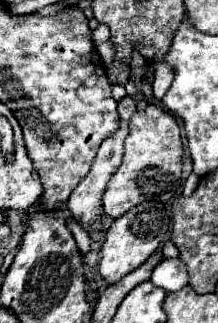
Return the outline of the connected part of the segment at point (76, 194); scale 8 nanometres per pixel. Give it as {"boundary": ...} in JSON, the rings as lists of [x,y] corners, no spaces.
{"boundary":[[[124,97],[120,103],[118,103],[118,113],[120,113],[120,129],[118,133],[114,133],[114,137],[108,137],[104,143],[102,143],[102,149],[98,151],[94,163],[92,163],[92,169],[88,171],[88,175],[80,181],[80,185],[72,191],[70,199],[68,199],[68,209],[72,211],[74,219],[84,227],[84,231],[100,231],[100,221],[102,221],[102,195],[106,191],[106,185],[110,181],[110,177],[118,171],[120,163],[122,163],[122,155],[124,155],[124,139],[126,139],[126,129],[128,129],[128,117],[130,113],[136,111],[136,103],[132,97]]]}

